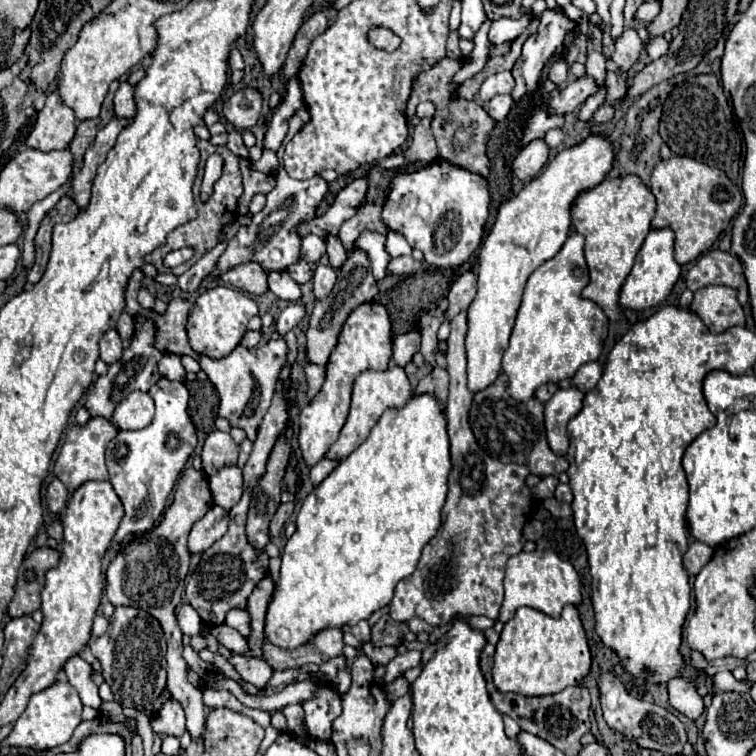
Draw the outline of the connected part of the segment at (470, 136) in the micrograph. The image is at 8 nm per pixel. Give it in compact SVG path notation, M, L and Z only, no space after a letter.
M446 56L446 58L438 60L438 64L434 64L434 68L422 72L422 76L416 76L410 98L407 101L406 115L407 117L415 115L418 102L432 102L436 106L436 112L432 116L430 126L432 126L432 134L438 144L440 158L486 178L490 172L490 162L486 158L486 134L488 134L488 130L494 128L496 122L488 116L488 112L480 104L460 98L456 94L458 84L452 82L452 76L462 66L464 66L464 60L452 60Z

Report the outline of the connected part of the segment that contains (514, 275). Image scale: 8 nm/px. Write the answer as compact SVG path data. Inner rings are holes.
M590 134L580 144L560 150L556 154L556 158L544 168L544 172L540 172L534 180L530 180L516 198L504 202L498 208L496 222L494 222L490 234L486 236L486 240L480 248L480 254L478 254L478 292L466 310L468 312L468 332L466 332L468 388L472 392L480 392L482 388L492 384L496 380L496 376L500 374L500 362L508 348L508 338L510 338L514 318L516 318L516 312L520 306L522 290L528 282L528 276L542 262L556 256L560 252L560 248L564 246L568 232L570 232L570 206L572 206L574 198L582 190L588 190L588 188L594 188L596 184L600 184L610 174L612 166L614 166L614 144L612 144L610 136Z

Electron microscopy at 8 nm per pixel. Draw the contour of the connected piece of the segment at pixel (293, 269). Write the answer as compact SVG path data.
M298 260L296 264L290 264L290 268L286 268L286 272L288 272L298 284L304 284L304 282L312 280L312 274L314 274L306 260Z

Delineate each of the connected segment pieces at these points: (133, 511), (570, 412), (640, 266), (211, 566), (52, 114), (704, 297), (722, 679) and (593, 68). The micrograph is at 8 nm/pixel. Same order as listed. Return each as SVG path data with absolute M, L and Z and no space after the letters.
M164 377L148 390L154 398L156 414L154 420L142 430L120 430L116 438L106 446L106 466L110 472L110 484L124 504L124 518L114 536L116 542L122 542L128 534L152 530L160 520L166 500L178 480L188 456L198 444L196 428L188 414L190 394L184 383L171 381Z
M568 388L568 390L558 390L546 404L546 410L544 410L546 436L552 452L558 456L566 456L566 450L568 450L566 424L570 418L574 418L580 412L582 398L584 394L580 390Z
M670 228L650 230L636 256L632 272L628 274L628 278L622 284L618 304L622 308L632 308L632 310L644 310L644 308L658 306L660 302L664 302L668 298L678 276L680 276L680 266L674 260L674 232Z
M234 506L230 510L230 528L224 534L224 540L212 544L200 558L198 568L186 584L186 598L200 614L206 626L218 626L224 622L224 616L232 608L246 608L246 600L252 594L258 580L266 574L268 556L262 550L256 550L248 544L246 536L246 512L248 506Z
M50 92L44 106L36 114L34 128L26 138L26 146L50 152L64 150L70 146L70 140L76 132L76 116L66 104L62 104L58 92Z
M706 286L696 290L690 308L712 332L724 332L732 326L746 324L744 310L736 298L736 290L728 286Z
M720 670L714 676L710 676L710 680L712 680L712 694L742 692L742 684L744 684L744 682L736 680L730 670Z
M594 50L588 54L588 60L586 60L586 76L590 76L596 84L604 84L606 80L606 58L602 52Z

